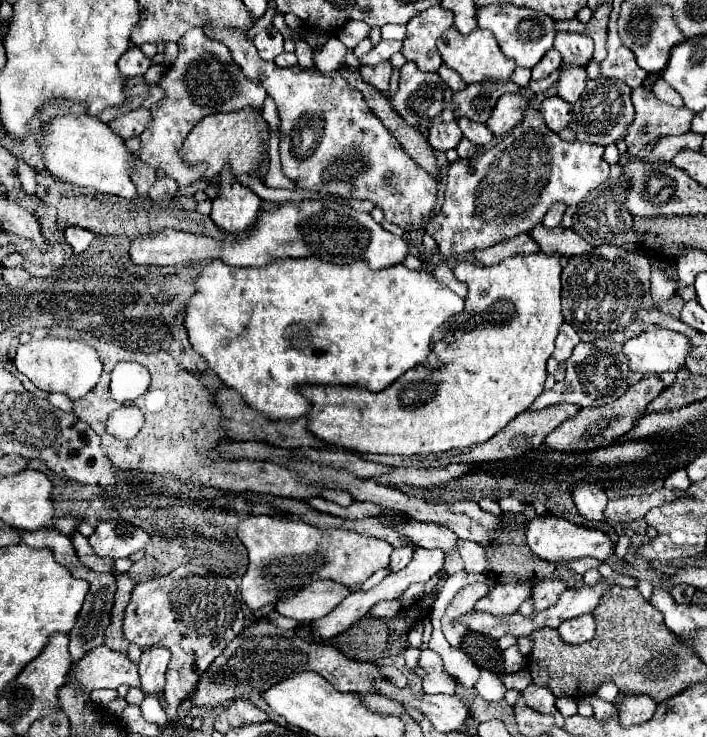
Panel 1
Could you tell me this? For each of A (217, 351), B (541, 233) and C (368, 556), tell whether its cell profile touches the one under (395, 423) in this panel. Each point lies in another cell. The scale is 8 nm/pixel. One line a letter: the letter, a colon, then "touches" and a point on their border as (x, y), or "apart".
A: touches (359, 385)
B: touches (550, 253)
C: apart

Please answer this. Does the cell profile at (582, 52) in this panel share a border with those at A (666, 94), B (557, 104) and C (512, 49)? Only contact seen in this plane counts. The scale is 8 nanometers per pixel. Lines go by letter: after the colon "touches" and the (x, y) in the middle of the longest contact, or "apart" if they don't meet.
A: apart
B: apart
C: touches (553, 39)

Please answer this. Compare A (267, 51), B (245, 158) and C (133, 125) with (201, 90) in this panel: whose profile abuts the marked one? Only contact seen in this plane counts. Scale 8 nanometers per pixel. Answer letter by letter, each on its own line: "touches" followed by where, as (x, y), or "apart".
A: apart
B: touches (199, 122)
C: touches (148, 124)

